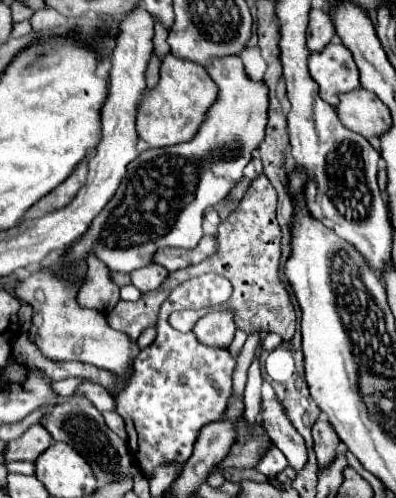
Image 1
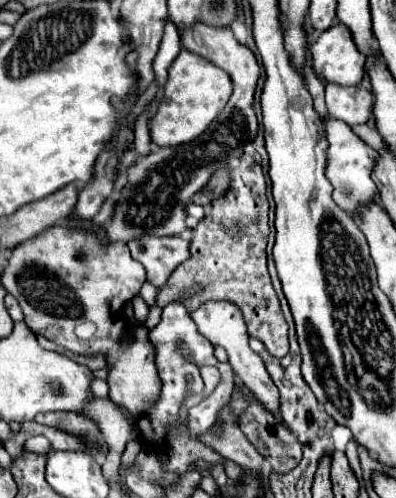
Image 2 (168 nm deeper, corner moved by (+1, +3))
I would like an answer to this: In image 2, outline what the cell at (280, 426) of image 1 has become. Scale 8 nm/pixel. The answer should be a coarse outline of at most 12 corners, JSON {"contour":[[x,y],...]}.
{"contour":[[230,301],[192,311],[198,331],[224,347],[236,377],[274,417],[280,395],[248,345],[242,311]]}

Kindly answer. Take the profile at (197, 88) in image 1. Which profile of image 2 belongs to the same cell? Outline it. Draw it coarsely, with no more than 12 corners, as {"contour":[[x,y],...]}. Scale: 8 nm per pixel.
{"contour":[[182,49],[150,119],[152,143],[194,141],[230,77]]}

